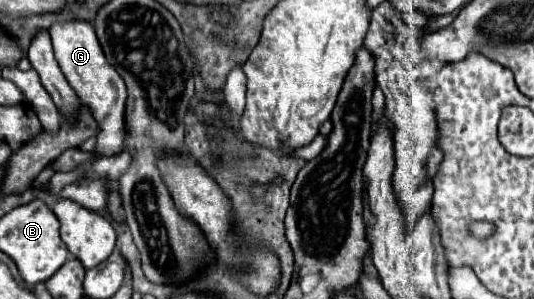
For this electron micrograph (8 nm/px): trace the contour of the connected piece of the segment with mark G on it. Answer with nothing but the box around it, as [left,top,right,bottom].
[50,20,126,154]

